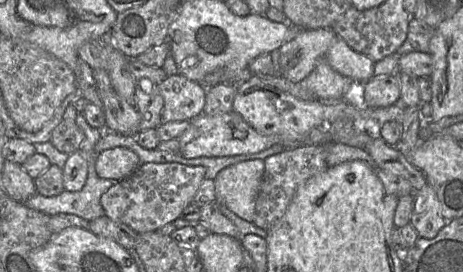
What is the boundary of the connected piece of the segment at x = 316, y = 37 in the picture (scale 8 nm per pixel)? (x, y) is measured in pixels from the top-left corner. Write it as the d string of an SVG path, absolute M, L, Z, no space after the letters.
M330 27L300 30L293 39L284 42L279 49L279 74L292 82L302 81L315 68L318 60L325 57L336 37L337 34Z

